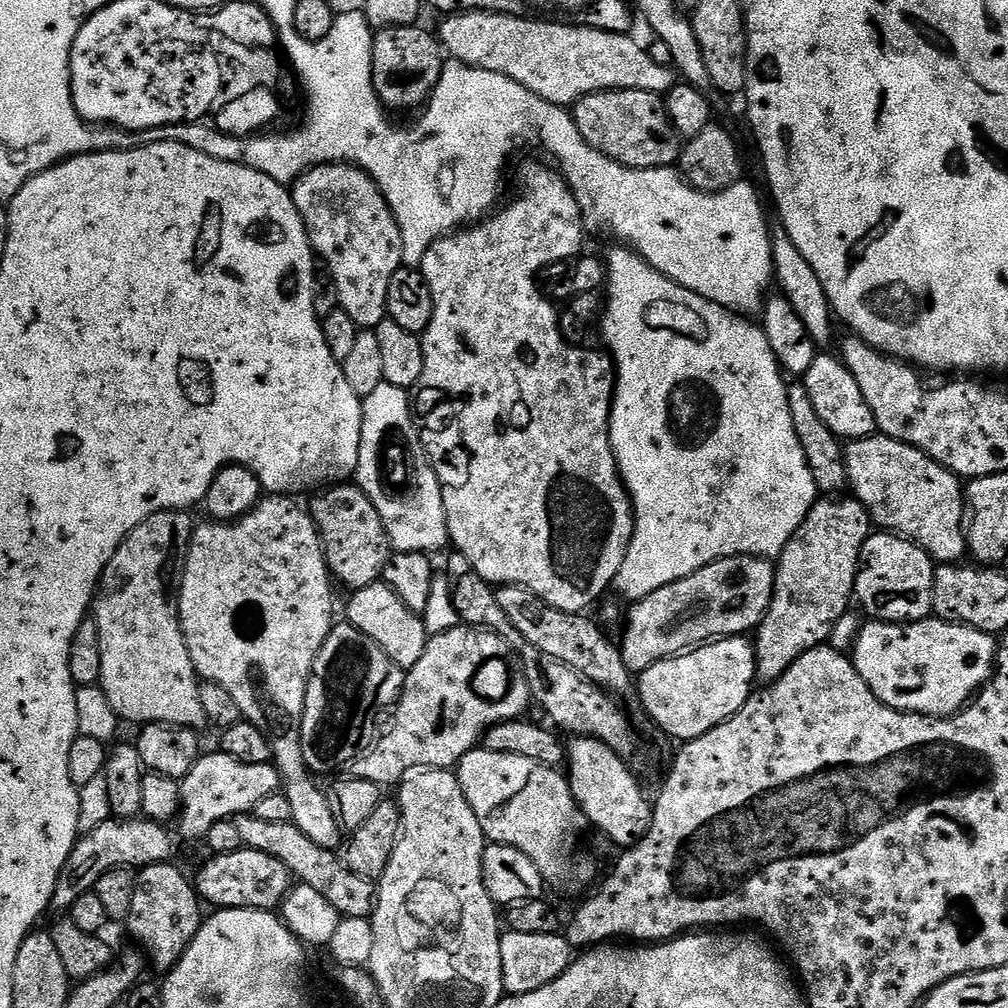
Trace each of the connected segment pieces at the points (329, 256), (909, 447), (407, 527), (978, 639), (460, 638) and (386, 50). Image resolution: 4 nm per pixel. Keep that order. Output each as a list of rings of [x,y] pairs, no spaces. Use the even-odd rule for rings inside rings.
[[[320,164],[305,172],[291,185],[290,191],[294,206],[304,219],[313,253],[322,264],[324,259],[325,266],[332,271],[330,279],[338,290],[339,308],[346,310],[346,314],[350,314],[350,318],[354,318],[354,322],[362,330],[374,330],[388,314],[386,290],[390,286],[390,278],[394,278],[394,274],[404,264],[402,234],[379,186],[368,172],[363,172],[355,164]]]
[[[879,434],[851,441],[843,449],[843,454],[851,495],[872,515],[873,525],[914,541],[919,548],[928,552],[933,561],[940,564],[954,564],[965,559],[964,556],[968,552],[966,488],[961,477],[934,462],[934,458],[930,458],[913,444],[903,444],[894,438]]]
[[[382,383],[374,394],[363,397],[364,417],[362,418],[362,442],[358,450],[358,466],[355,483],[374,502],[378,514],[384,523],[386,540],[393,544],[396,552],[427,552],[436,554],[439,548],[448,548],[448,523],[442,502],[440,484],[424,484],[424,496],[416,500],[416,504],[396,504],[396,500],[384,500],[384,492],[380,492],[380,480],[376,480],[376,448],[380,448],[380,432],[388,428],[388,424],[396,424],[396,428],[408,428],[414,423],[414,413],[410,396],[405,389]]]
[[[929,618],[927,620],[916,620],[913,624],[885,624],[882,620],[872,620],[865,623],[860,629],[860,633],[856,635],[855,641],[850,649],[850,659],[856,665],[858,674],[862,674],[862,678],[866,682],[866,686],[870,686],[870,690],[883,704],[891,708],[897,708],[900,712],[919,712],[921,716],[938,716],[947,718],[956,715],[967,708],[970,701],[975,697],[976,693],[992,679],[992,673],[996,666],[996,650],[998,640],[991,632],[983,632],[977,628],[970,628],[966,624],[948,624],[944,620]]]
[[[456,626],[449,627],[447,632],[431,637],[426,646],[426,654],[422,654],[422,658],[418,658],[418,662],[414,662],[414,666],[407,669],[404,678],[404,693],[400,695],[398,701],[399,707],[404,707],[404,713],[402,713],[401,716],[393,718],[392,729],[390,729],[385,736],[383,733],[367,752],[363,752],[361,756],[357,756],[355,760],[351,761],[351,775],[355,777],[355,779],[374,782],[381,786],[387,786],[387,784],[396,786],[399,785],[413,770],[455,769],[457,765],[459,765],[460,759],[483,741],[484,734],[489,728],[492,728],[495,724],[503,724],[505,720],[519,720],[525,713],[527,713],[524,711],[527,710],[528,704],[531,705],[533,703],[532,690],[524,677],[517,657],[514,655],[512,649],[509,648],[508,643],[506,643],[497,632],[489,632],[482,628],[469,628],[467,626],[459,627],[460,628],[456,628]]]
[[[421,26],[382,28],[372,37],[372,81],[385,109],[416,108],[427,104],[446,63],[442,45]]]

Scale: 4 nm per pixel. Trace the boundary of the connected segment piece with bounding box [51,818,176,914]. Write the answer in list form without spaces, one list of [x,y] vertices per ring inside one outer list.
[[[113,818],[98,826],[98,830],[83,833],[72,848],[66,866],[60,871],[56,889],[52,895],[53,913],[71,913],[74,902],[82,894],[95,889],[98,878],[112,868],[127,866],[133,870],[145,868],[147,864],[162,864],[173,859],[176,852],[176,836],[171,827],[147,818]]]

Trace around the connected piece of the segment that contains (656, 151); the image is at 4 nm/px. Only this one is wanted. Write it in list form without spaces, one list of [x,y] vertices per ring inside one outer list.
[[[618,90],[617,92],[595,92],[584,96],[574,105],[574,119],[582,138],[594,150],[606,154],[614,162],[627,168],[670,168],[679,161],[682,137],[668,117],[665,101],[655,92],[642,90]]]

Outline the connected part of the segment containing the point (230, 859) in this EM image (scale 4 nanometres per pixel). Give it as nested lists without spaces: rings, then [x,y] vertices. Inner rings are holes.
[[[241,847],[234,853],[213,855],[194,876],[196,891],[205,905],[213,904],[213,909],[221,908],[263,908],[276,910],[284,903],[284,897],[290,891],[290,873],[288,868],[253,848]]]

